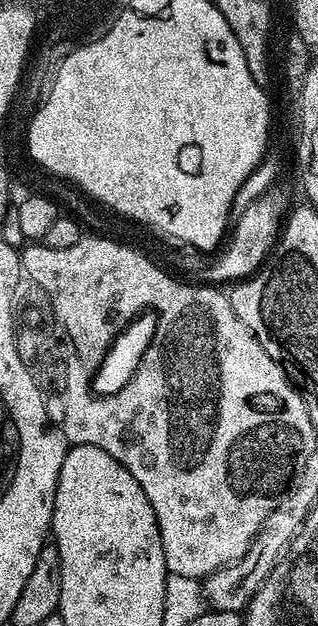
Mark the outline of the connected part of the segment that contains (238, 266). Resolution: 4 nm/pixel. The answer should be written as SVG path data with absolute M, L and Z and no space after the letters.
M276 182L260 198L252 202L252 205L248 206L247 210L237 215L230 232L230 239L232 238L232 240L230 242L229 240L227 241L225 245L225 248L227 248L220 258L209 262L210 258L203 256L201 253L192 250L180 250L182 252L178 253L176 259L172 262L177 270L175 270L175 273L183 279L193 280L198 284L221 284L220 282L228 282L227 284L230 284L252 276L265 263L266 257L277 241L281 231L282 221L285 219L288 210L286 206L289 200L290 194L287 188L282 185L282 182Z

